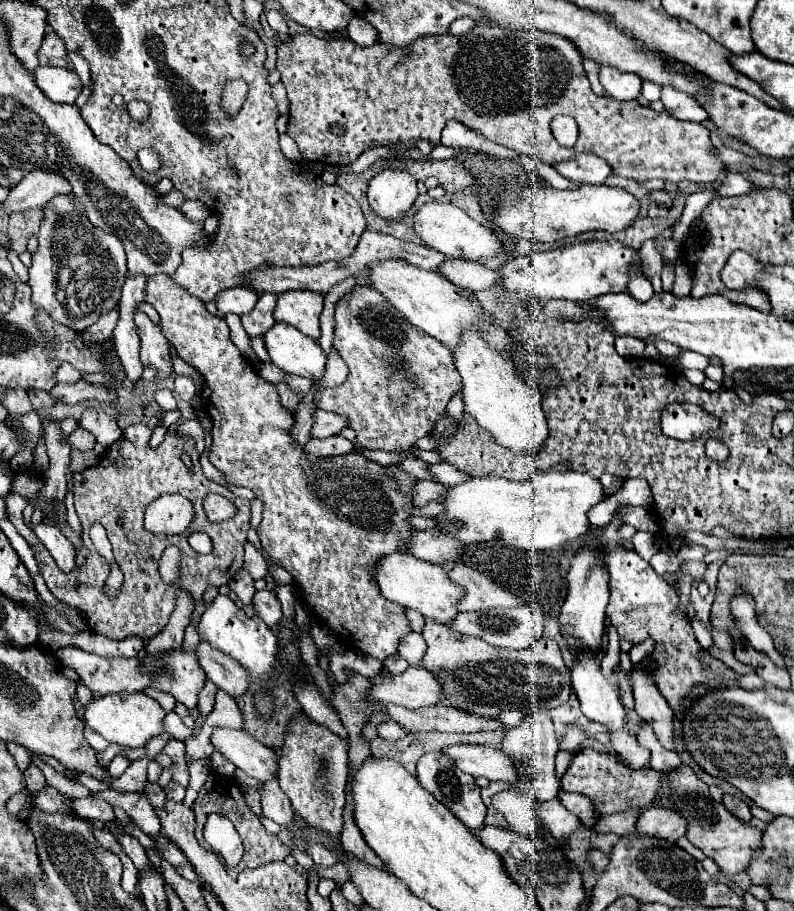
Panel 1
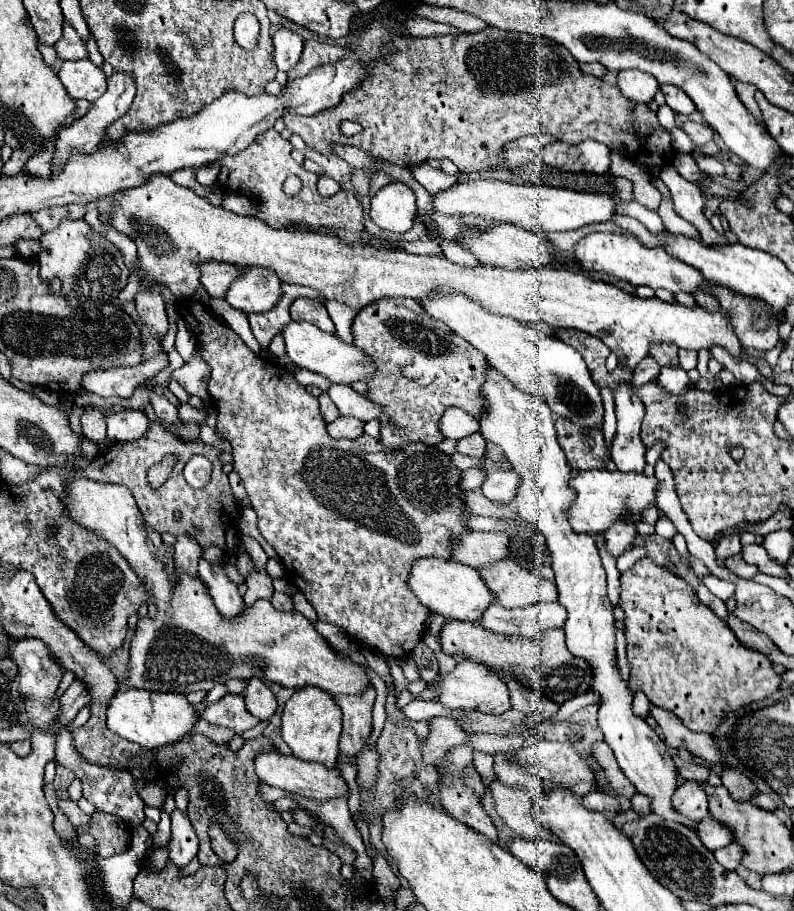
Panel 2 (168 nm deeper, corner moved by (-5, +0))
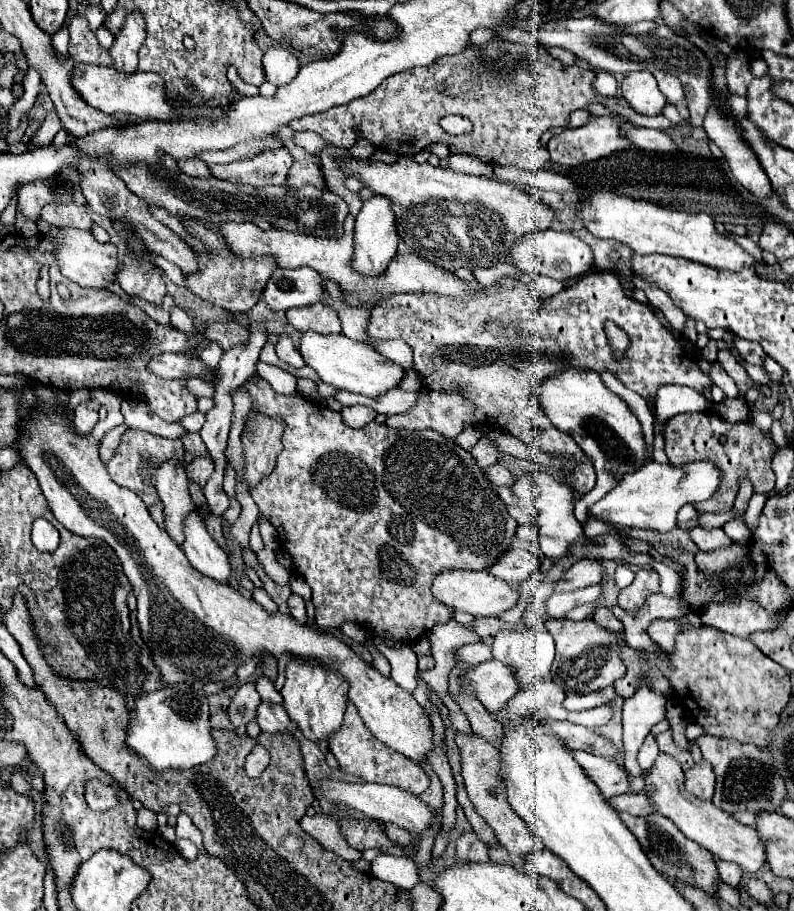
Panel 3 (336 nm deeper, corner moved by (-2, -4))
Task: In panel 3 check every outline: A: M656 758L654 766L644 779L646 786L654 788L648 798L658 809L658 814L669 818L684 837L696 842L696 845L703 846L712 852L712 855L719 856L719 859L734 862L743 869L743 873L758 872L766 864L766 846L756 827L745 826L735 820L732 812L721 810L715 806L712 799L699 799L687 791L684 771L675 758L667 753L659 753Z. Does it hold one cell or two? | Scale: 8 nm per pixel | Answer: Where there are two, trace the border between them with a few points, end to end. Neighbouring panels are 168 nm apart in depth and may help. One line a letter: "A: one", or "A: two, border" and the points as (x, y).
A: one

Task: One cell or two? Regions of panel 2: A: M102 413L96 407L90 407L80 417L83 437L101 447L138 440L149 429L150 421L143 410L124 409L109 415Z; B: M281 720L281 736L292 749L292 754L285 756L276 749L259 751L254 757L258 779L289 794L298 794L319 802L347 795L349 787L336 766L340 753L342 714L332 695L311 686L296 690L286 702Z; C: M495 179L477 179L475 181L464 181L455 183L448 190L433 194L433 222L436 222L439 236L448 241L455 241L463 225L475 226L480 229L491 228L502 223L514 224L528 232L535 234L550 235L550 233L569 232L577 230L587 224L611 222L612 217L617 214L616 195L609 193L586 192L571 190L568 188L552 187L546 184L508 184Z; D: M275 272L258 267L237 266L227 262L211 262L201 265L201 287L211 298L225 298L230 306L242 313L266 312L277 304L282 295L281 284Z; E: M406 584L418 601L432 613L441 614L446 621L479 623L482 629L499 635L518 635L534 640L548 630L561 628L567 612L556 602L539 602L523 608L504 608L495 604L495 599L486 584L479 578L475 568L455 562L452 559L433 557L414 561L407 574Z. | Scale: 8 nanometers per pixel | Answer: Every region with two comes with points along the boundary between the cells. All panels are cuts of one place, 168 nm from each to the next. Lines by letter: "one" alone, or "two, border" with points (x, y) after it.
A: two, border (105, 415), (104, 420), (108, 443)
B: two, border (291, 755), (300, 760), (314, 761), (328, 769), (337, 767)
C: one
D: two, border (244, 268), (242, 274), (225, 292), (225, 297)
E: two, border (494, 603), (490, 603), (485, 608), (478, 620), (479, 622)

